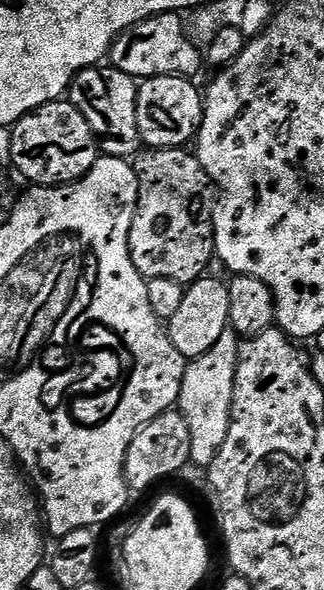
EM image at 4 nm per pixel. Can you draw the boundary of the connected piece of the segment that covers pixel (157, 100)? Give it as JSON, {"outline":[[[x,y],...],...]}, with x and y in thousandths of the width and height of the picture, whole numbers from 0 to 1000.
{"outline":[[[454,131],[429,142],[420,195],[441,247],[556,253],[608,234],[611,214],[623,210],[630,164],[599,142],[580,131]]]}

